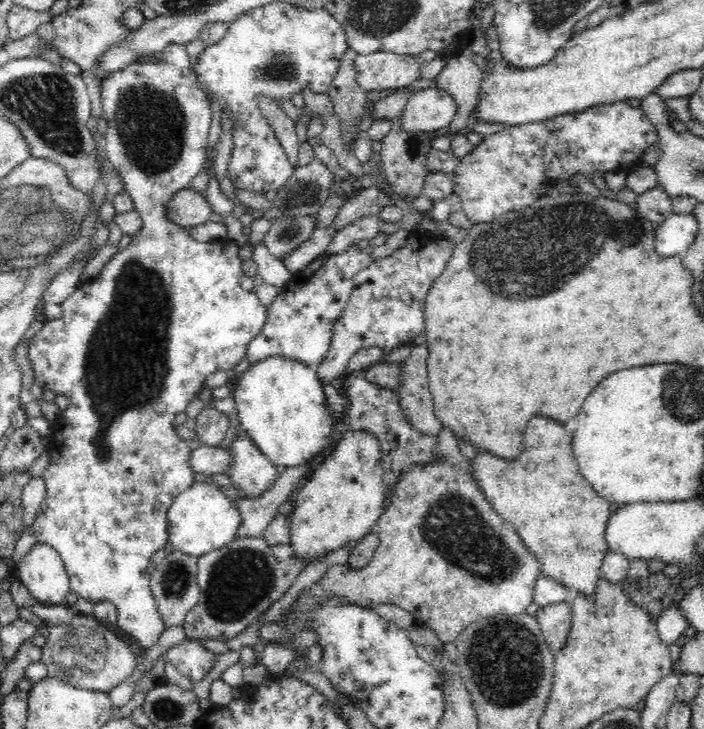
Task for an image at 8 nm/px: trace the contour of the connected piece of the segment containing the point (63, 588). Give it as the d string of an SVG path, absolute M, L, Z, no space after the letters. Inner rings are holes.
M37 542L36 546L22 558L17 568L19 580L41 604L52 606L66 603L66 595L71 590L68 571L54 548Z

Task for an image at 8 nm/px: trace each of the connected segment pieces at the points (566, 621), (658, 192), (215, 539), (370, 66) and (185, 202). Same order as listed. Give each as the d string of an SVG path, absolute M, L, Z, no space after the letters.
M565 599L548 606L540 607L536 613L544 640L551 650L558 652L566 644L572 622L571 602Z
M656 186L652 191L639 196L635 202L637 212L655 227L666 221L673 213L673 200L662 187Z
M213 482L192 483L174 498L167 512L167 535L173 550L200 557L221 549L236 539L241 516L235 500L228 499L220 486Z
M374 52L355 58L357 81L365 92L403 88L420 79L420 61L416 56L392 52Z
M190 187L176 193L166 206L168 220L186 229L209 222L214 212L210 202L206 201L206 194L199 194Z

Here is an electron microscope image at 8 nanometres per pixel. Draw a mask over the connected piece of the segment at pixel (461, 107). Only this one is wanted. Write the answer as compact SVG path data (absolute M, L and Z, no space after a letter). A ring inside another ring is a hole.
M468 47L449 55L450 59L435 82L436 87L452 95L457 106L454 120L449 124L447 132L452 137L467 126L468 116L475 110L484 72L476 65L475 53Z

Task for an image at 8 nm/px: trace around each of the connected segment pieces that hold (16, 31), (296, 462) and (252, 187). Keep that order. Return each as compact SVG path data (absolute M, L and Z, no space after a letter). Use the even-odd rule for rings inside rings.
M14 4L7 16L9 40L18 40L24 38L24 36L28 36L28 34L34 34L40 24L52 22L55 14L54 11L36 12Z
M270 356L250 367L240 378L232 378L231 396L240 426L276 466L304 467L318 464L330 452L342 428L334 416L318 379L317 365Z
M271 2L270 4L264 4L264 6L259 6L255 9L247 10L244 14L238 15L234 20L229 22L228 32L224 35L222 40L219 40L216 44L208 45L198 56L197 64L195 65L195 72L200 78L201 87L203 91L207 94L207 98L212 100L212 97L216 98L218 104L220 104L221 110L229 110L231 118L233 119L233 151L231 154L230 162L227 167L227 175L230 177L232 183L238 187L238 189L248 190L250 192L258 193L263 195L265 191L277 192L281 190L286 183L291 180L292 173L295 167L292 166L288 156L284 153L284 148L280 143L280 140L276 137L274 130L270 127L270 122L266 119L264 114L260 113L258 109L258 98L260 96L266 96L266 98L272 98L274 102L278 100L290 100L294 94L302 94L304 90L309 90L310 92L326 92L328 93L328 88L332 86L332 80L334 76L338 74L338 62L340 58L344 56L344 52L349 48L347 41L347 34L345 29L325 8L308 10L302 9L302 7L296 7L290 5L290 3L284 2Z

